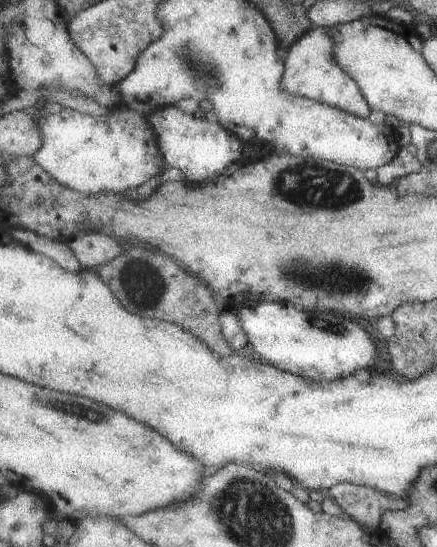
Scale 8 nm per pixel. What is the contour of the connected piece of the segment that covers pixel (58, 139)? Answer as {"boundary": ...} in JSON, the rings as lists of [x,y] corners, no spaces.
{"boundary":[[[125,106],[98,117],[69,108],[52,113],[45,110],[38,119],[43,146],[34,154],[50,175],[79,192],[129,192],[166,170],[166,161],[159,149],[159,136],[147,116]]]}

